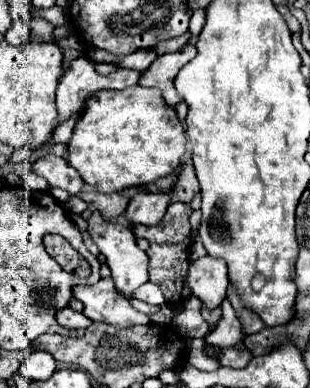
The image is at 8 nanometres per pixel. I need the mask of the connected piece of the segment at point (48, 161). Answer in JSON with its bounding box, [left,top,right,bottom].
[33,155,83,195]

